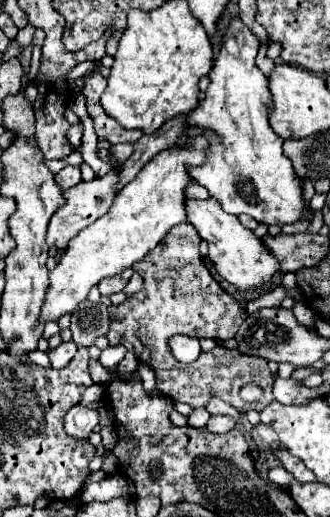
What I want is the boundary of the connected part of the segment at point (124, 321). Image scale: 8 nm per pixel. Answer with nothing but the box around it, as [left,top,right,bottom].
[108,222,274,412]

